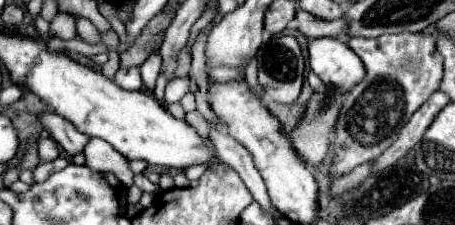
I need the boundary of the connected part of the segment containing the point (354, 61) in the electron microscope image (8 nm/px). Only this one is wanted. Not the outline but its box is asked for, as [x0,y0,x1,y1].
[309,37,365,93]

